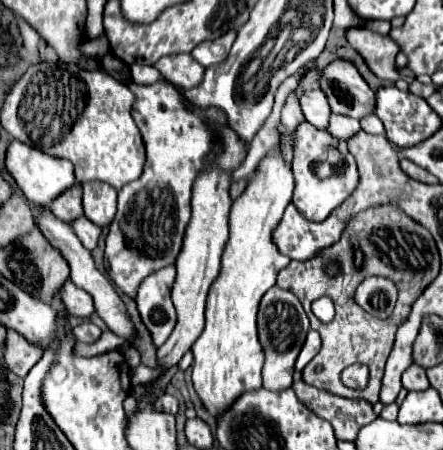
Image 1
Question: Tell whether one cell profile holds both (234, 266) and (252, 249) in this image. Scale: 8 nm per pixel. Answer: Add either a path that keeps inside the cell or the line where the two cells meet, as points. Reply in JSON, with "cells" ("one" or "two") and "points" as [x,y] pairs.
{"cells":"one","points":[[245,259]]}

